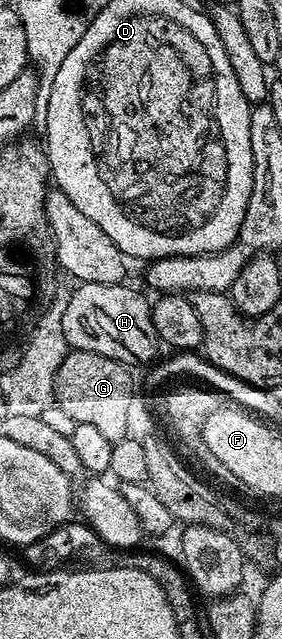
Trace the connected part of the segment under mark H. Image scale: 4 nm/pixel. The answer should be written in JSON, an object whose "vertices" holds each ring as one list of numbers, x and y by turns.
{"vertices":[[85,282,74,288,76,290,69,294,67,307,63,313,63,331,71,350,93,352,124,364,132,364,131,362,151,364,160,357,161,341,153,324,152,303,150,301,146,302,137,291,130,290,127,284,114,286,113,284,89,284]]}

